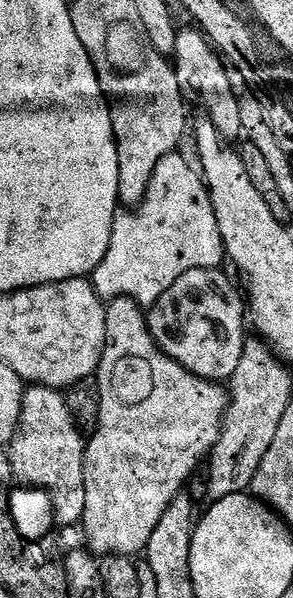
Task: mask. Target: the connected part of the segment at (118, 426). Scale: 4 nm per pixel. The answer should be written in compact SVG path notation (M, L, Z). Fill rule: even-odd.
M117 297L107 304L106 322L106 350L96 374L100 419L91 436L94 438L89 438L86 446L85 544L99 558L134 557L145 550L168 507L214 450L222 434L230 395L219 382L194 375L169 357L156 343L143 306L130 297Z

